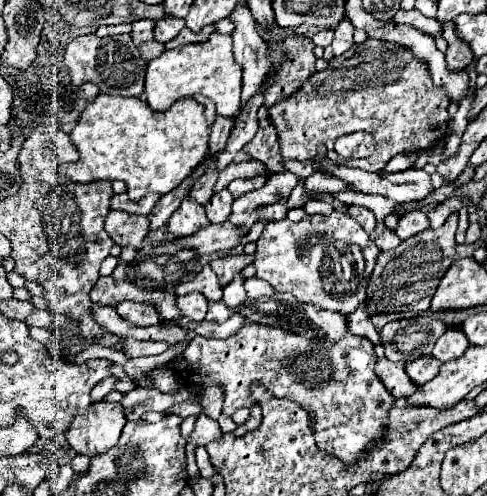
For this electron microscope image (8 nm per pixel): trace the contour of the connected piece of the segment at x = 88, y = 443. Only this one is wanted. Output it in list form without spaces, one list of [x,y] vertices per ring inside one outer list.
[[[93,402],[69,424],[67,442],[79,454],[93,456],[93,452],[107,452],[117,444],[125,422],[121,404]]]

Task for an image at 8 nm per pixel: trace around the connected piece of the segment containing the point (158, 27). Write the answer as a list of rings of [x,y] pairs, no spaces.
[[[165,18],[165,20],[157,20],[155,22],[153,34],[155,34],[155,40],[167,42],[167,40],[175,38],[181,28],[185,28],[185,20],[183,18]]]

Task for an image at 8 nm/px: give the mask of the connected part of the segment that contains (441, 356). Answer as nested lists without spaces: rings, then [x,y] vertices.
[[[449,326],[445,334],[435,342],[435,348],[431,354],[441,362],[449,362],[453,358],[459,358],[467,346],[469,346],[469,340],[461,330],[461,326]]]

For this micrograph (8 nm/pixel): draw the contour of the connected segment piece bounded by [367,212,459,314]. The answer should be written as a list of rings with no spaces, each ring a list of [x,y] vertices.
[[[453,212],[441,228],[425,230],[423,234],[417,234],[401,242],[397,248],[379,254],[377,266],[373,270],[373,276],[369,278],[369,288],[367,288],[367,312],[369,314],[421,312],[429,308],[433,292],[441,276],[445,274],[445,270],[451,266],[455,258],[457,216],[459,214]]]

